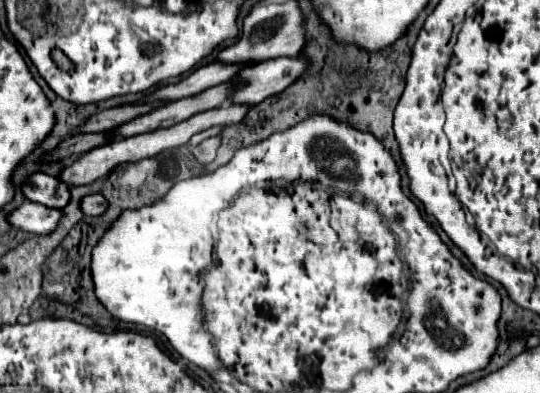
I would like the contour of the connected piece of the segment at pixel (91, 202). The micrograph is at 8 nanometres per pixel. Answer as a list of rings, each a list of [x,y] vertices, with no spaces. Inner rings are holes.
[[[89,194],[89,196],[83,198],[83,212],[87,216],[101,216],[101,214],[105,214],[107,206],[109,206],[109,202],[105,200],[103,194]]]

